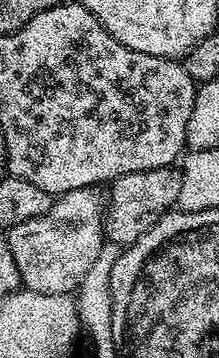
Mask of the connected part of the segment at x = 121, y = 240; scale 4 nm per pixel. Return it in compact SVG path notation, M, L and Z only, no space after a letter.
M177 166L128 173L113 180L108 187L108 206L104 235L109 242L121 245L135 243L177 204L182 173Z

